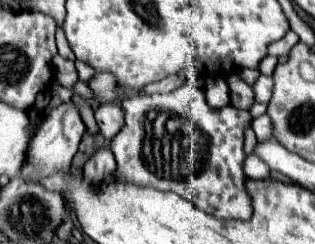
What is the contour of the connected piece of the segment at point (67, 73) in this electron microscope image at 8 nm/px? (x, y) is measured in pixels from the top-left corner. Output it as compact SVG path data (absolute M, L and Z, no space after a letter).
M54 56L52 60L54 64L54 74L56 74L56 80L64 86L74 86L78 82L78 74L74 70L74 62L72 60L66 60L66 58L60 58L60 56Z

